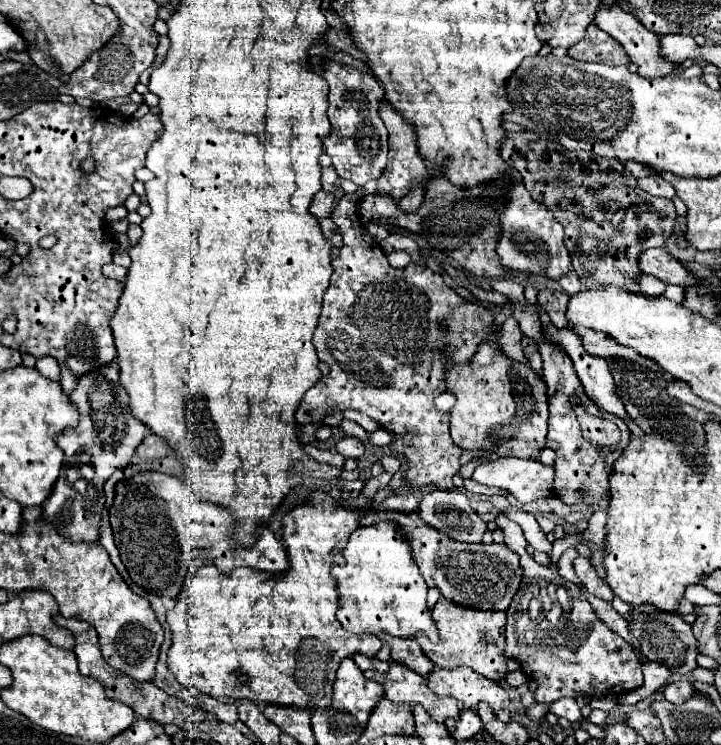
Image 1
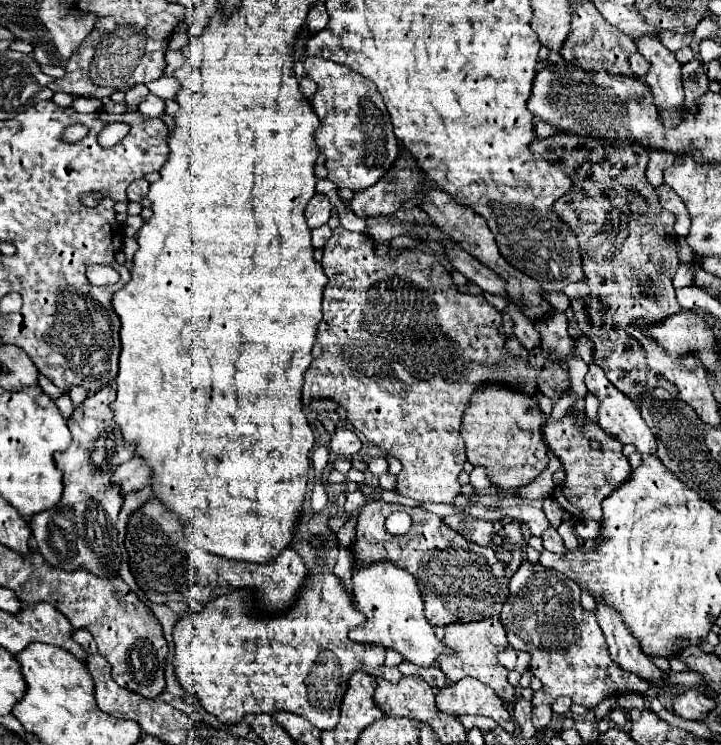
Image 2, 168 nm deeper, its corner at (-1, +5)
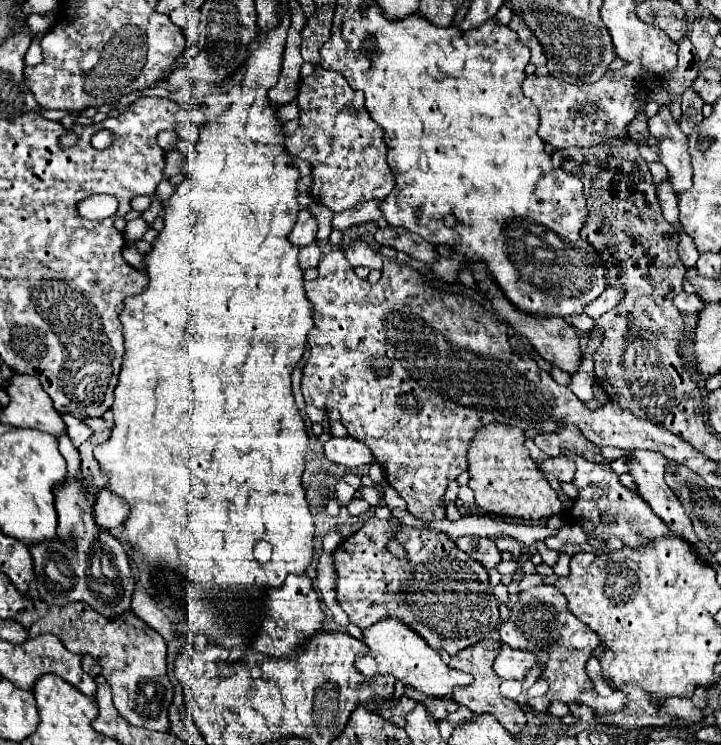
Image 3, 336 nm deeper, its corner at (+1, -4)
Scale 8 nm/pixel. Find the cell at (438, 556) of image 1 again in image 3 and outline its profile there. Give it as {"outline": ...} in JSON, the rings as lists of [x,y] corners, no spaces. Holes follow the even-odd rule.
{"outline":[[[371,518],[363,524],[363,530],[357,530],[337,546],[333,560],[339,576],[335,586],[337,602],[361,630],[391,614],[411,624],[433,650],[457,654],[497,628],[499,606],[497,598],[485,592],[489,590],[487,570],[469,558],[467,552],[459,550],[443,532],[401,524],[395,534],[395,528],[387,520]],[[391,540],[397,540],[405,548],[405,558],[395,558],[387,550]]]}

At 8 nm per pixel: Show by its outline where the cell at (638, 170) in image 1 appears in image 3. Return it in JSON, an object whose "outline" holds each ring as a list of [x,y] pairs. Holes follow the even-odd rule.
{"outline":[[[663,180],[659,186],[657,186],[657,200],[661,204],[661,210],[663,210],[663,216],[669,224],[679,224],[679,208],[677,208],[677,198],[675,198],[675,192],[673,192],[673,186],[671,186],[671,180]]]}

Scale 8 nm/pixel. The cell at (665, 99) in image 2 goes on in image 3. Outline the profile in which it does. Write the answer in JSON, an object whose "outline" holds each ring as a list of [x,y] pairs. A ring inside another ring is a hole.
{"outline":[[[665,104],[649,118],[649,132],[659,140],[659,162],[669,170],[673,190],[683,192],[691,188],[691,162],[687,152],[687,136],[681,132],[679,122],[671,116],[671,108]]]}

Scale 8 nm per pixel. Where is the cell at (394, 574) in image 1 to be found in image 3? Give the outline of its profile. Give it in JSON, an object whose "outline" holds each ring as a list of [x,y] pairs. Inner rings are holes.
{"outline":[[[387,616],[383,620],[375,622],[373,626],[365,628],[363,640],[369,646],[369,654],[359,656],[355,660],[355,666],[365,676],[393,674],[403,684],[409,684],[415,690],[425,692],[429,696],[437,696],[437,698],[451,698],[451,692],[455,686],[469,686],[471,684],[471,674],[447,666],[441,660],[437,650],[433,650],[423,638],[419,638],[419,634],[411,626],[403,624],[397,618]]]}

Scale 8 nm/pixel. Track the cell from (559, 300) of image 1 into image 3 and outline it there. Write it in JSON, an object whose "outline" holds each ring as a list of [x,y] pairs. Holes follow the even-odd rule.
{"outline":[[[571,450],[561,452],[565,458],[573,460],[577,466],[573,484],[579,492],[579,496],[571,502],[571,508],[567,512],[569,520],[579,524],[589,536],[599,536],[601,540],[609,540],[611,536],[621,538],[627,546],[641,546],[643,542],[649,542],[651,538],[659,538],[663,534],[669,534],[669,528],[665,522],[653,514],[649,504],[639,498],[637,492],[625,488],[619,482],[619,476],[611,470],[609,464],[595,464],[589,460],[579,458]]]}

